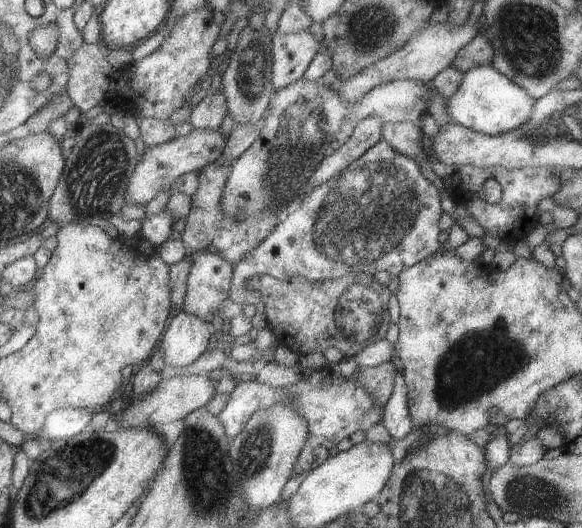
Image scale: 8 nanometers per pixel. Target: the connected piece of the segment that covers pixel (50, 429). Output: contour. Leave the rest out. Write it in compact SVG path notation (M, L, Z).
M57 408L49 412L42 424L42 438L58 440L70 438L85 429L86 424L96 415L87 408Z

